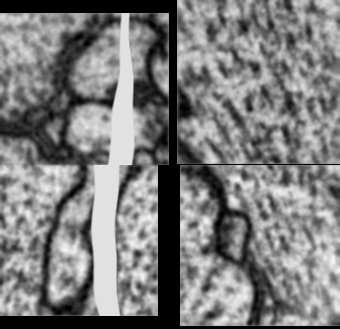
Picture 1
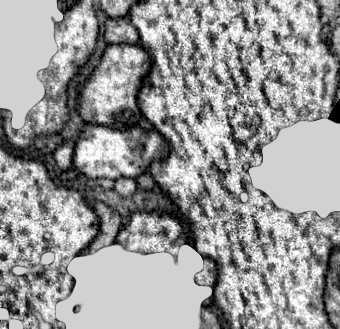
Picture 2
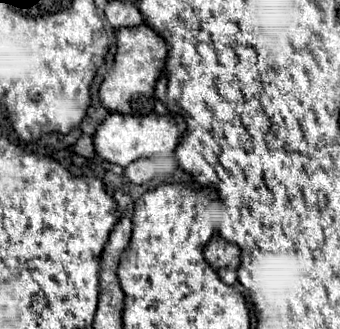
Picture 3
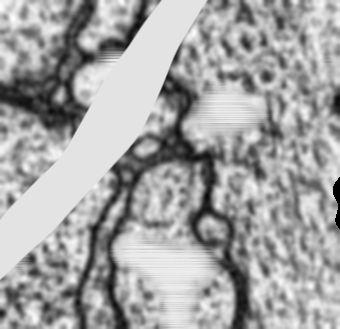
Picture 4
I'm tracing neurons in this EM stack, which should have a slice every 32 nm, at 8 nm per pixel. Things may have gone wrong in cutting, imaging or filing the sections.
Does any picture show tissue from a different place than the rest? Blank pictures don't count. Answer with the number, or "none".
none

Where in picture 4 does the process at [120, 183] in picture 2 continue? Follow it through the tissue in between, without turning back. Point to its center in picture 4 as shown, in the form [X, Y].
[146, 149]

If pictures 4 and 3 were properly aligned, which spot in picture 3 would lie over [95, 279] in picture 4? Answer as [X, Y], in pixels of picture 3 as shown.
[106, 309]

